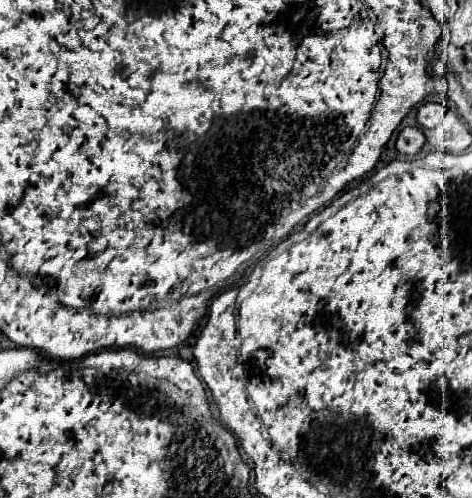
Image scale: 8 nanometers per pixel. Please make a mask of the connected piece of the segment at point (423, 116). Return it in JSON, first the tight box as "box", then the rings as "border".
{"box":[417,102,448,128],"border":[[[427,102],[423,106],[419,106],[417,112],[417,122],[421,124],[421,128],[437,128],[443,120],[443,114],[447,113],[448,108],[437,102]]]}

